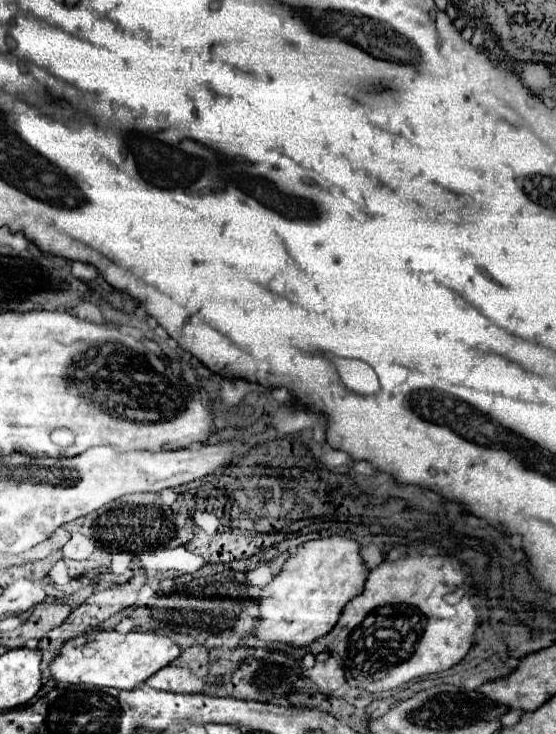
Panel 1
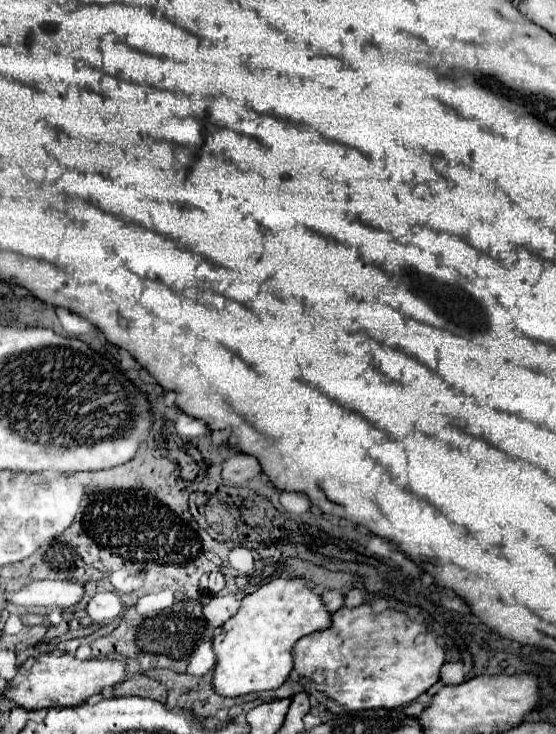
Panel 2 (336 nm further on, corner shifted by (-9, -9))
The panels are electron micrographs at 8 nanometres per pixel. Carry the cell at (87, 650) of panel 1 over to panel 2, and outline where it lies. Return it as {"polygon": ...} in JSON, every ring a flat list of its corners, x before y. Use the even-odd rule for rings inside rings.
{"polygon":[[39,654,37,658,27,658,19,666,15,678,11,678,5,688,5,700,11,700,15,706,25,710,77,706,83,700,101,694,103,688,111,688,121,680,125,680,125,664,117,660,79,660,71,654]]}

